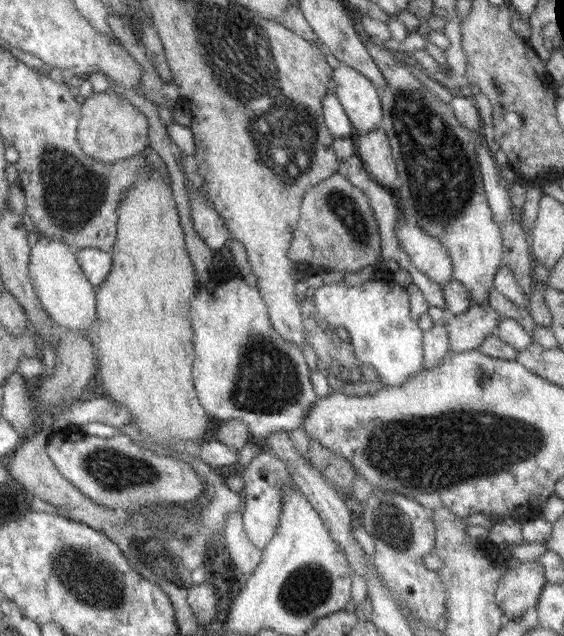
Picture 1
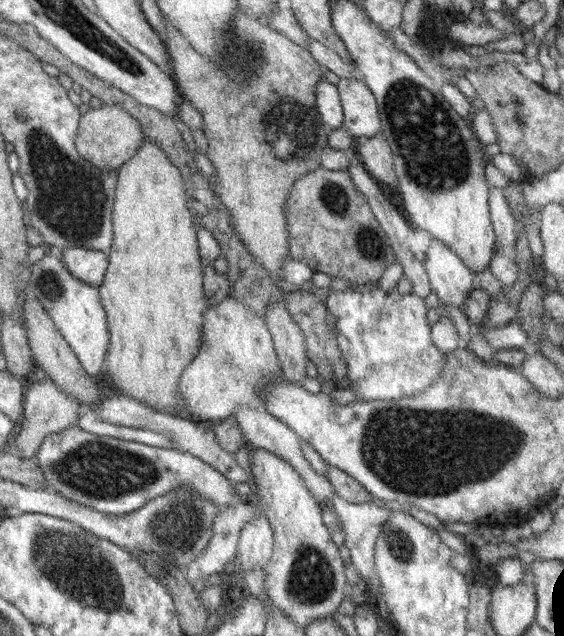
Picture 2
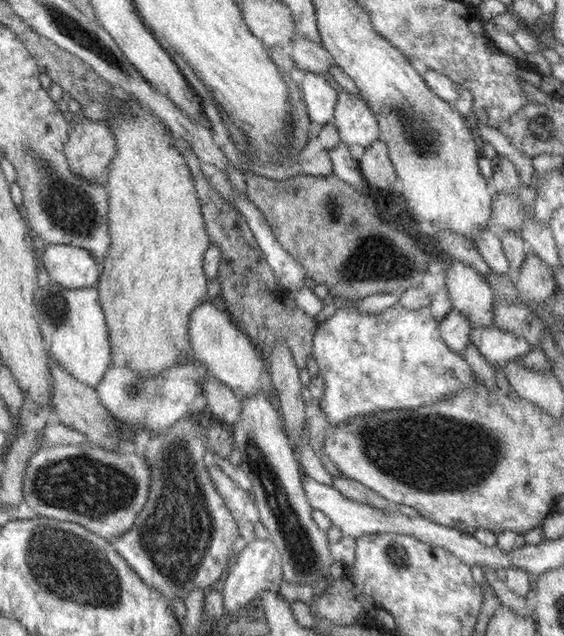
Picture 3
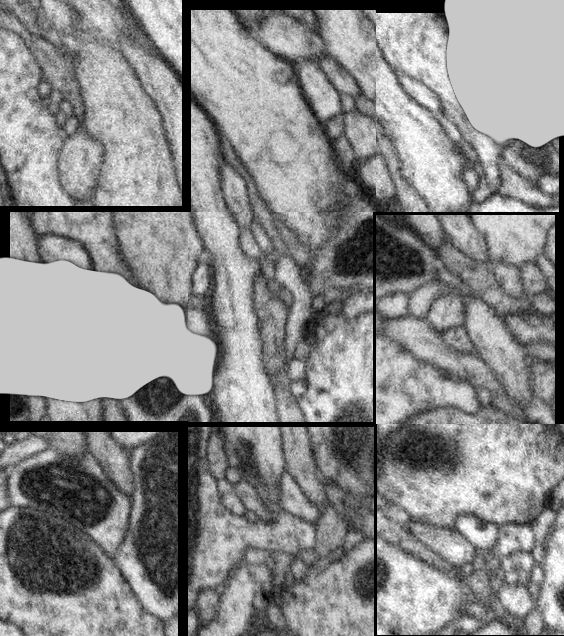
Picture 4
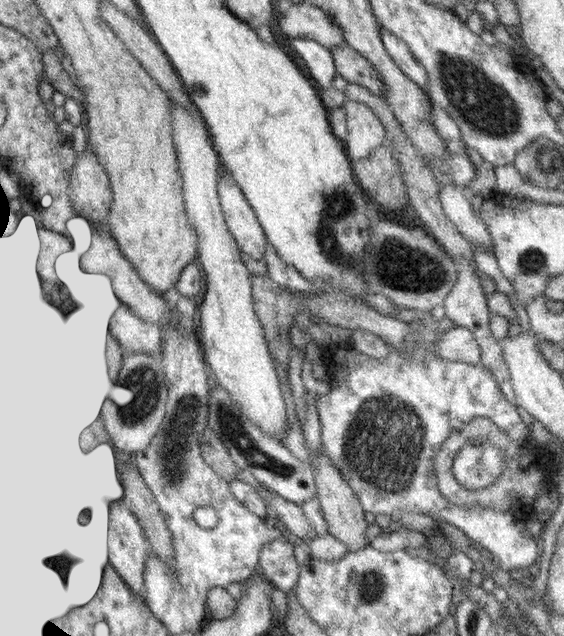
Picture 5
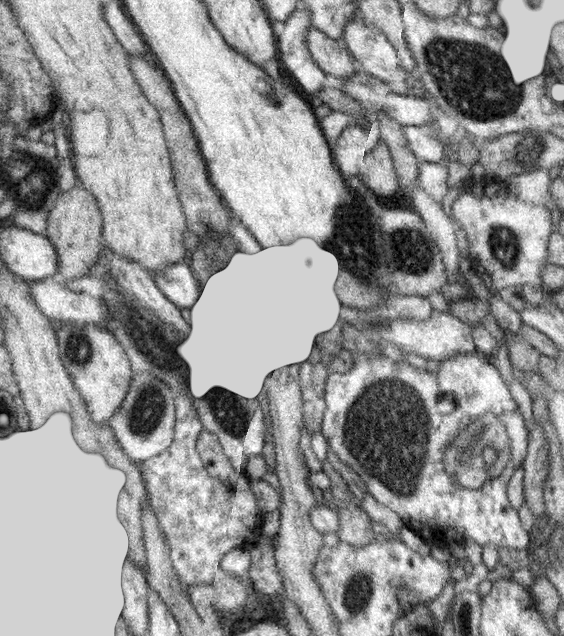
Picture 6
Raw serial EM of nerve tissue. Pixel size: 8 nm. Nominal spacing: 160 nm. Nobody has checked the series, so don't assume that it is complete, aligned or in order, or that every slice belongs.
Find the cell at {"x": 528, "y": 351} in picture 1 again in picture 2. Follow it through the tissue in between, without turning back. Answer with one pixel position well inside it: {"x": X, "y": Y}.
{"x": 537, "y": 369}

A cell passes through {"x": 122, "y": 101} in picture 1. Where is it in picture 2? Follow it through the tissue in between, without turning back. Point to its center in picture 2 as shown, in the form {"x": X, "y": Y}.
{"x": 110, "y": 137}

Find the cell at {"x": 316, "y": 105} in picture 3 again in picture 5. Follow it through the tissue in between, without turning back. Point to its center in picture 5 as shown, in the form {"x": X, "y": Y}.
{"x": 321, "y": 64}

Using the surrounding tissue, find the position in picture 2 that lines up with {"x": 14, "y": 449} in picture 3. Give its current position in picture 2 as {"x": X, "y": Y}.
{"x": 15, "y": 433}

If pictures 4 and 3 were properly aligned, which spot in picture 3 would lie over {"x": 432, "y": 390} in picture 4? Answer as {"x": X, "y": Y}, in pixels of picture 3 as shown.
{"x": 452, "y": 394}

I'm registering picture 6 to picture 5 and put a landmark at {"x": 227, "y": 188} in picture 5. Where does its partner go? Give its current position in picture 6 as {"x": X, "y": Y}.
{"x": 220, "y": 196}

